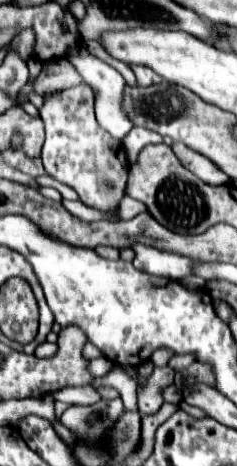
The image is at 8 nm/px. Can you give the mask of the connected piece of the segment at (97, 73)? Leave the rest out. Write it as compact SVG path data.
M77 44L77 48L73 48L73 52L69 52L69 56L65 56L65 58L77 68L77 72L81 72L83 82L89 84L93 90L97 90L99 96L97 96L97 102L95 102L95 114L97 114L99 126L105 128L113 138L117 138L117 140L123 142L123 138L125 138L125 136L129 134L129 130L133 128L131 120L129 120L129 118L125 116L125 112L121 110L121 98L123 98L123 88L125 88L123 76L121 76L115 68L111 68L109 64L101 62L97 56L89 54L83 44Z

